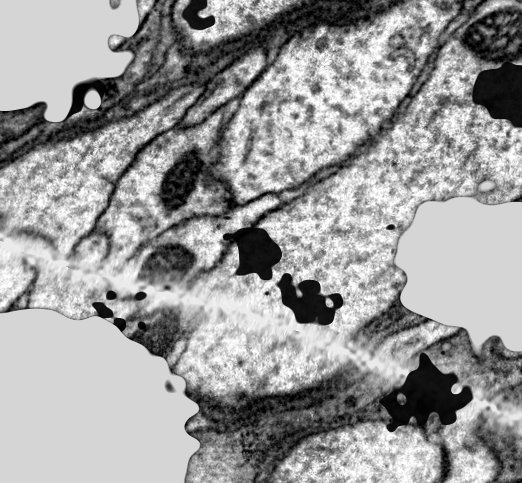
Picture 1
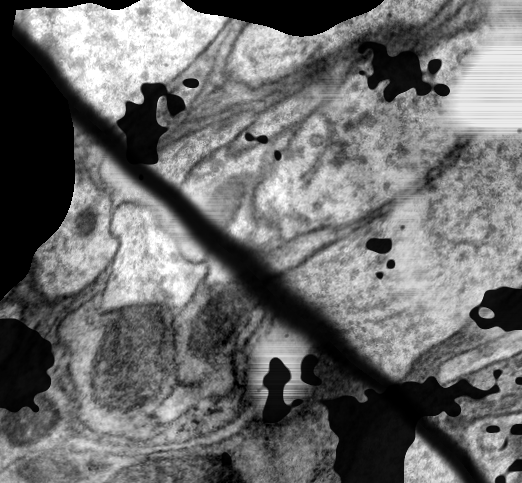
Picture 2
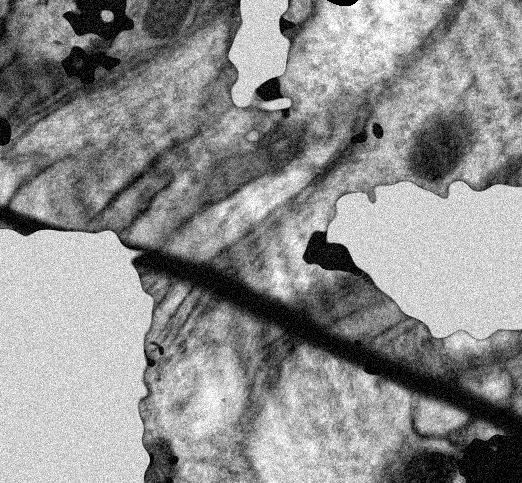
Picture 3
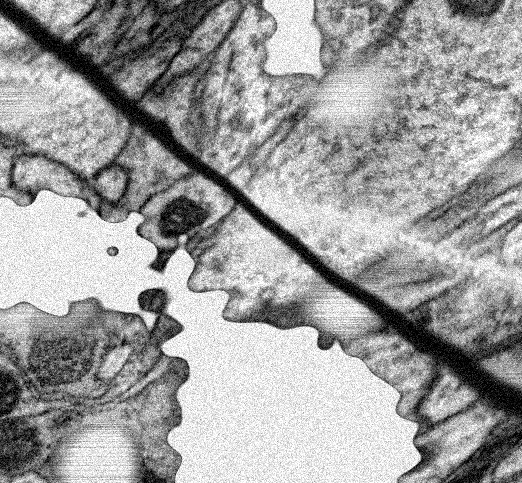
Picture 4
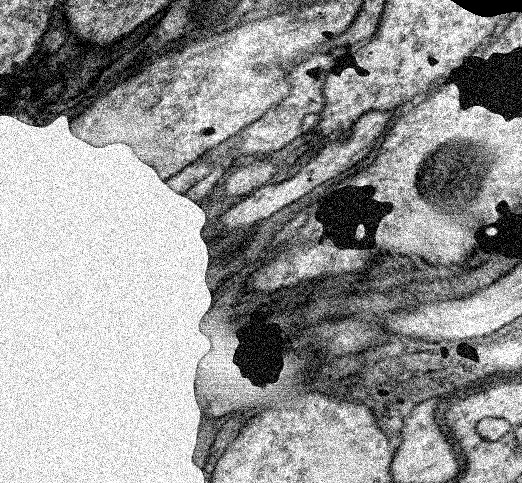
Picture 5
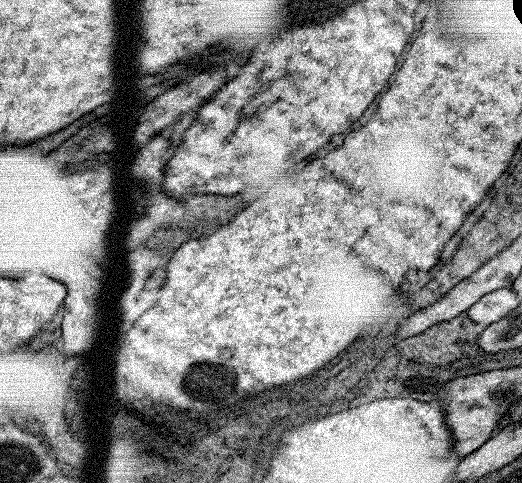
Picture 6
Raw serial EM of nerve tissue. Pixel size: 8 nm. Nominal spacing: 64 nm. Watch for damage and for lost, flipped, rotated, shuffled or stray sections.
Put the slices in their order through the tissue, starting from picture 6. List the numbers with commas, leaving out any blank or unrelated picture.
6, 2, 1, 4, 3, 5

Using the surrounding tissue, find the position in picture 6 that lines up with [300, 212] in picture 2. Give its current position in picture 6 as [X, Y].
[227, 170]

